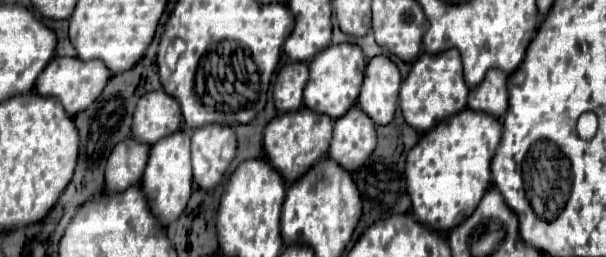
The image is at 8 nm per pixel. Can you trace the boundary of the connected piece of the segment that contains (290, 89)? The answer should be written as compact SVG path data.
M304 63L284 65L274 83L274 105L280 113L290 113L302 107L302 93L308 81L308 67Z

